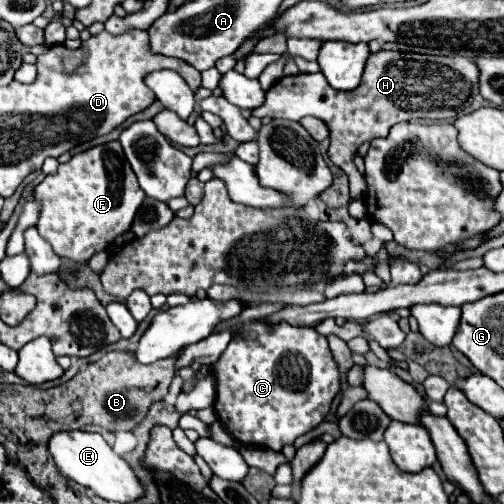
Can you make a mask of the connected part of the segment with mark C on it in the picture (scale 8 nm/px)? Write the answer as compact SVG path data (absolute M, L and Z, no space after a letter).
M252 322L240 338L228 344L214 366L218 420L236 442L266 446L274 452L316 428L340 390L340 374L328 340L314 328L298 328L286 322L274 328Z

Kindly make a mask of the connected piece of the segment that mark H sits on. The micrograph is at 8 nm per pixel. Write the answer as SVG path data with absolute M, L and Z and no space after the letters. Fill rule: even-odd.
M382 50L382 52L376 52L368 58L362 84L356 90L350 90L350 92L332 90L332 86L328 86L324 74L320 74L320 72L284 76L266 92L266 102L260 108L252 110L252 114L258 118L268 116L268 118L284 118L284 120L300 120L304 116L316 116L322 122L326 122L330 128L328 156L336 166L340 166L348 174L350 198L362 200L364 190L366 190L366 182L352 162L358 146L362 142L370 142L374 138L388 136L390 128L400 122L418 120L418 118L456 120L472 104L474 96L478 96L478 76L480 76L480 70L478 70L476 62L470 58L464 58L464 56L426 56L426 54L400 54L400 52Z

